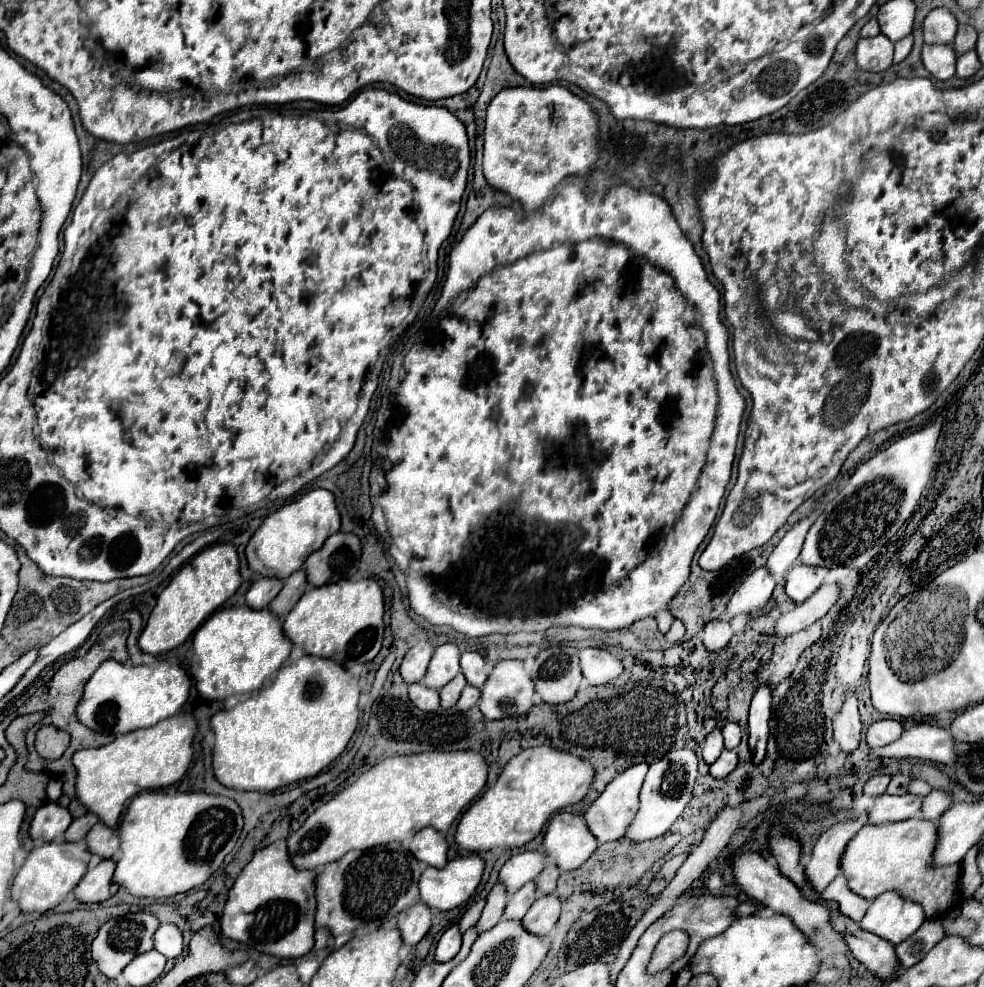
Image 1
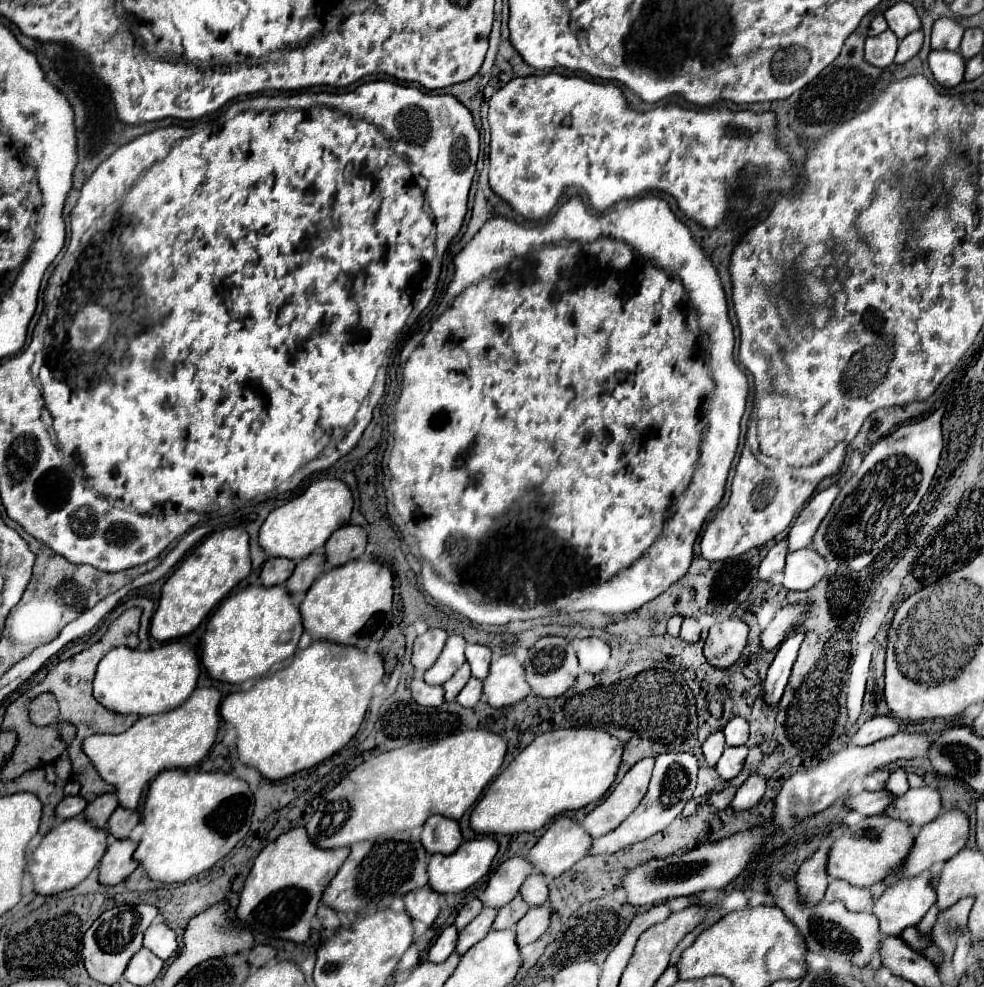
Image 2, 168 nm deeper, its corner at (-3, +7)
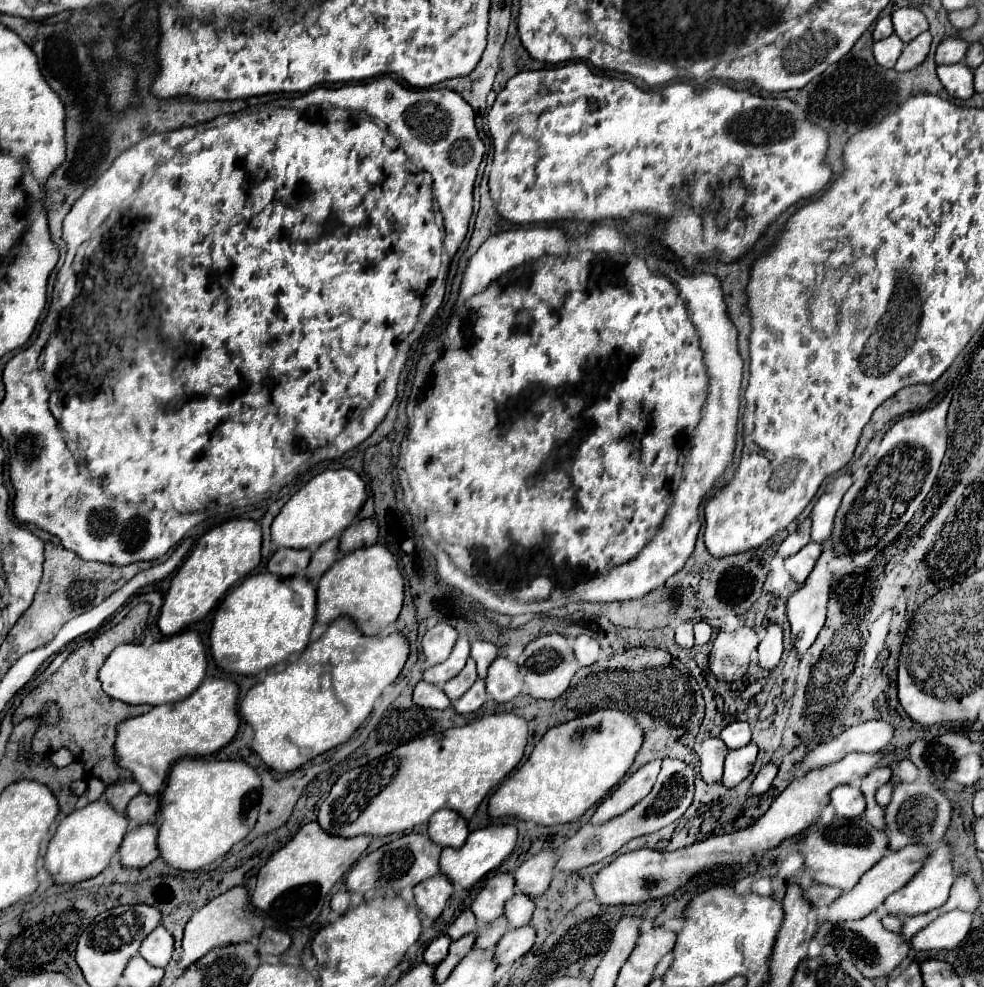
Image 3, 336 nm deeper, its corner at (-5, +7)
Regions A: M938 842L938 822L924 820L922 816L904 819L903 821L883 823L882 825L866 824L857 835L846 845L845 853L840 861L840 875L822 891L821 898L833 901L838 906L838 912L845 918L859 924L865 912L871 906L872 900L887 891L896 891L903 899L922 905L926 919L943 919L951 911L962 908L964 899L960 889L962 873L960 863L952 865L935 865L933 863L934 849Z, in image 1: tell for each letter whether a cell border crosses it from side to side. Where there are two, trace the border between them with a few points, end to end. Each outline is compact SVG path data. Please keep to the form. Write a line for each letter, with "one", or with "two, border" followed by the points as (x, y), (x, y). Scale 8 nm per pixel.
A: two, border (842, 871), (848, 887), (860, 896), (871, 900)

